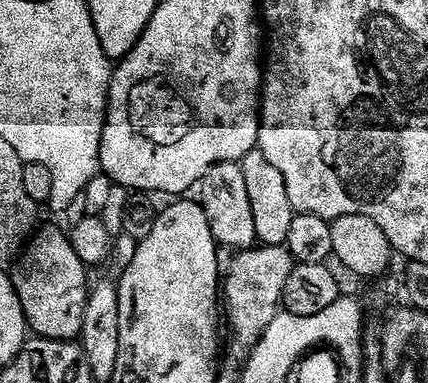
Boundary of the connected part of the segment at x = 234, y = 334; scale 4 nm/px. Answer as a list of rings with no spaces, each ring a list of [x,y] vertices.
[[[255,246],[249,250],[242,250],[230,264],[230,269],[225,269],[224,283],[220,288],[220,296],[224,301],[224,320],[230,323],[230,349],[225,349],[224,356],[231,360],[235,366],[246,363],[246,358],[250,354],[250,349],[255,348],[268,326],[280,315],[280,305],[284,286],[288,286],[288,274],[292,274],[296,263],[290,254],[290,249],[283,246],[281,248],[267,248],[265,246]]]

